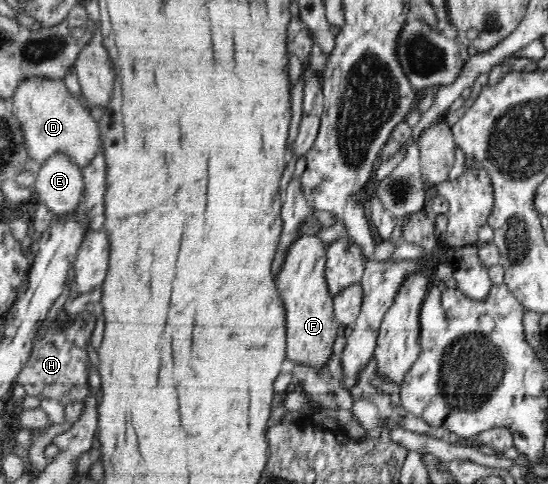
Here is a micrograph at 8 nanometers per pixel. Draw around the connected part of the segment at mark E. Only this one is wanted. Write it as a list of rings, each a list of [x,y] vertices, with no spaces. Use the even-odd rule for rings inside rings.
[[[59,152],[41,163],[35,181],[37,201],[45,204],[55,216],[73,213],[83,202],[82,169]]]

